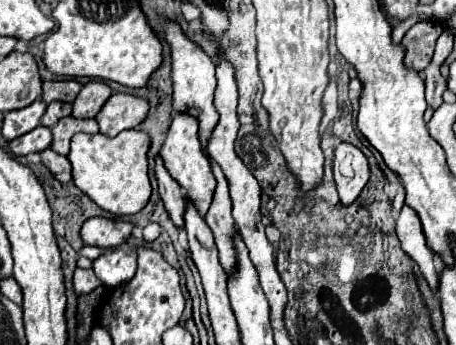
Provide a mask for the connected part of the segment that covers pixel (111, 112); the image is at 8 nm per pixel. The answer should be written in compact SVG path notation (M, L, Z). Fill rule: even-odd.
M115 93L103 105L101 113L95 117L101 133L107 137L119 135L123 129L135 129L147 117L149 101L145 97L135 97L127 93Z

